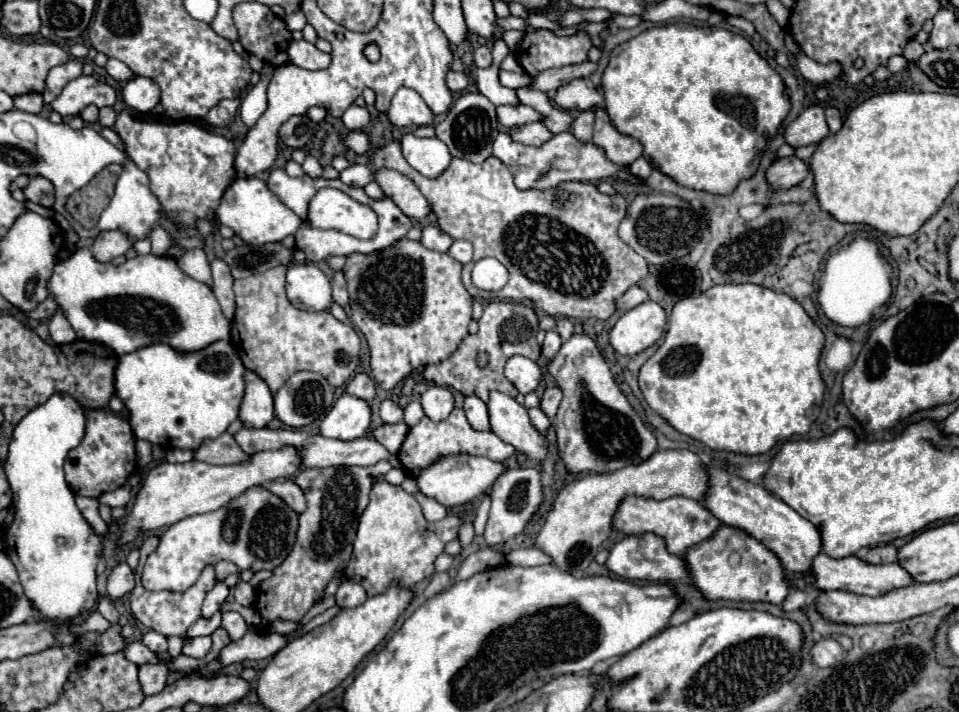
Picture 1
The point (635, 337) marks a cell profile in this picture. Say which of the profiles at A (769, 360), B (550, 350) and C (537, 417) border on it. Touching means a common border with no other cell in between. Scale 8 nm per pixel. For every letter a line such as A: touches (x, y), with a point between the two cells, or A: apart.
A: touches (664, 329)
B: apart
C: apart

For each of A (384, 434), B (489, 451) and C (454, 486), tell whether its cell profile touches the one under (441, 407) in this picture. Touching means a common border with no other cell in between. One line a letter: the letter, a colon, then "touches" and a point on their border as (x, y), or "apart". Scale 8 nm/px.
A: apart
B: touches (440, 419)
C: apart

